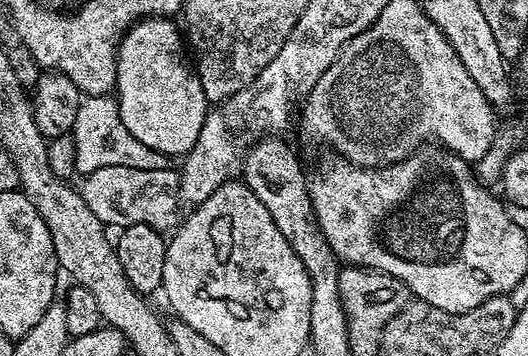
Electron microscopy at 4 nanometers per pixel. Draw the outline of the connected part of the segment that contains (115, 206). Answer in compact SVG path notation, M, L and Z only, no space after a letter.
M105 166L84 175L77 190L99 221L106 227L124 228L145 225L161 233L172 231L181 220L179 208L179 175L176 169L158 166L155 169L137 169L125 166Z

